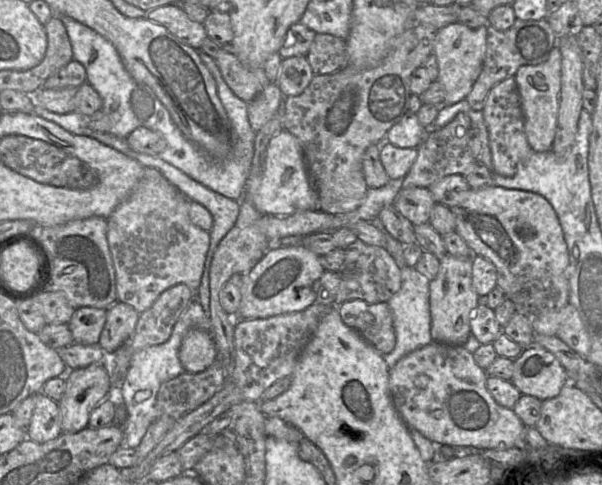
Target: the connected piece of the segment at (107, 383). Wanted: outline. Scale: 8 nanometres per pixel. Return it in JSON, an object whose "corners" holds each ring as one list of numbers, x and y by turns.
{"corners":[[91,364,67,370,63,376,66,388,58,405,63,433,75,433,88,426,92,410,112,394,109,366]]}

